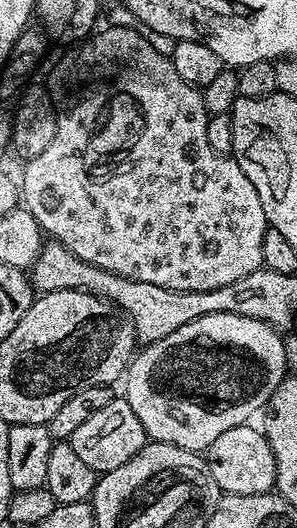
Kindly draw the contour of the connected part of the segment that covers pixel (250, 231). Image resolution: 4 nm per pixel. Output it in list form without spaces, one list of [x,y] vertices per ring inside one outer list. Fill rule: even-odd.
[[[107,25],[105,29],[99,29],[89,40],[71,49],[74,51],[54,70],[52,97],[58,112],[56,136],[41,156],[36,156],[36,160],[21,167],[21,205],[32,212],[43,235],[64,244],[64,248],[80,256],[80,260],[125,278],[156,284],[160,288],[176,292],[208,292],[212,288],[224,288],[224,284],[236,284],[236,280],[244,280],[244,276],[263,269],[262,245],[264,232],[268,229],[263,205],[260,204],[257,189],[252,188],[252,180],[244,176],[244,168],[240,168],[238,161],[229,154],[218,154],[208,144],[208,122],[211,115],[206,112],[202,90],[180,80],[170,59],[156,52],[145,33],[137,34],[137,29],[111,25]]]

